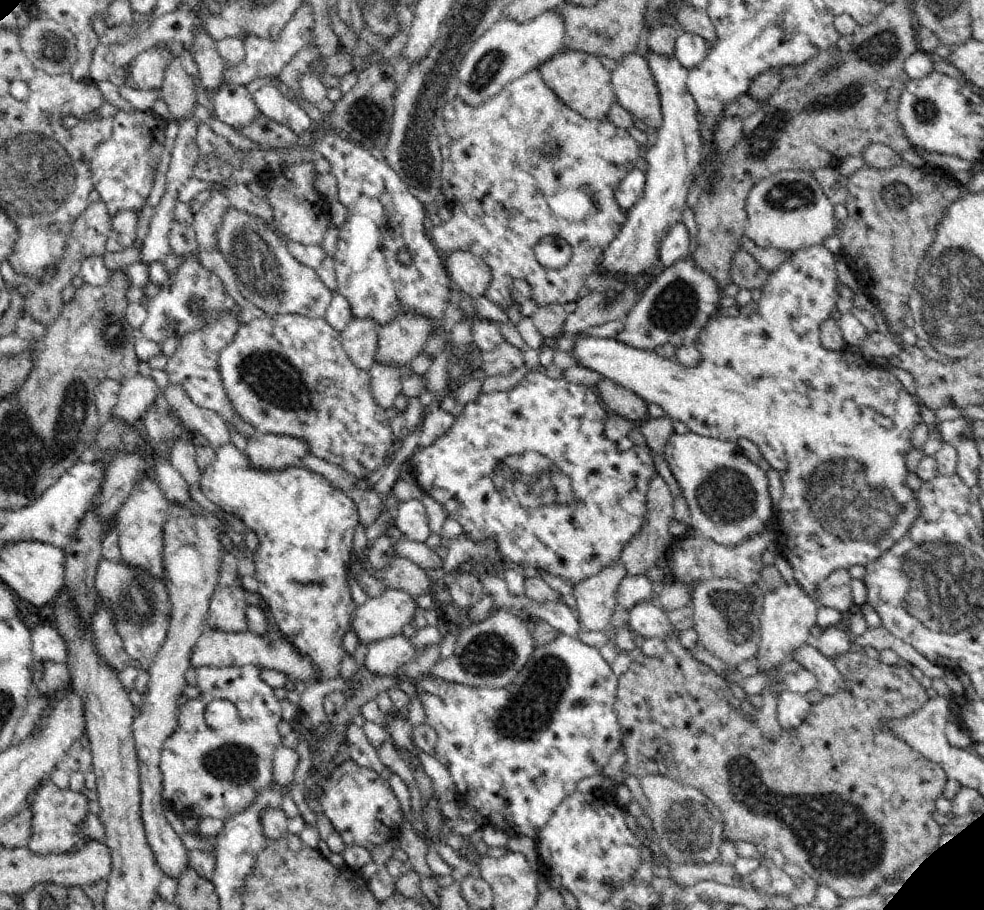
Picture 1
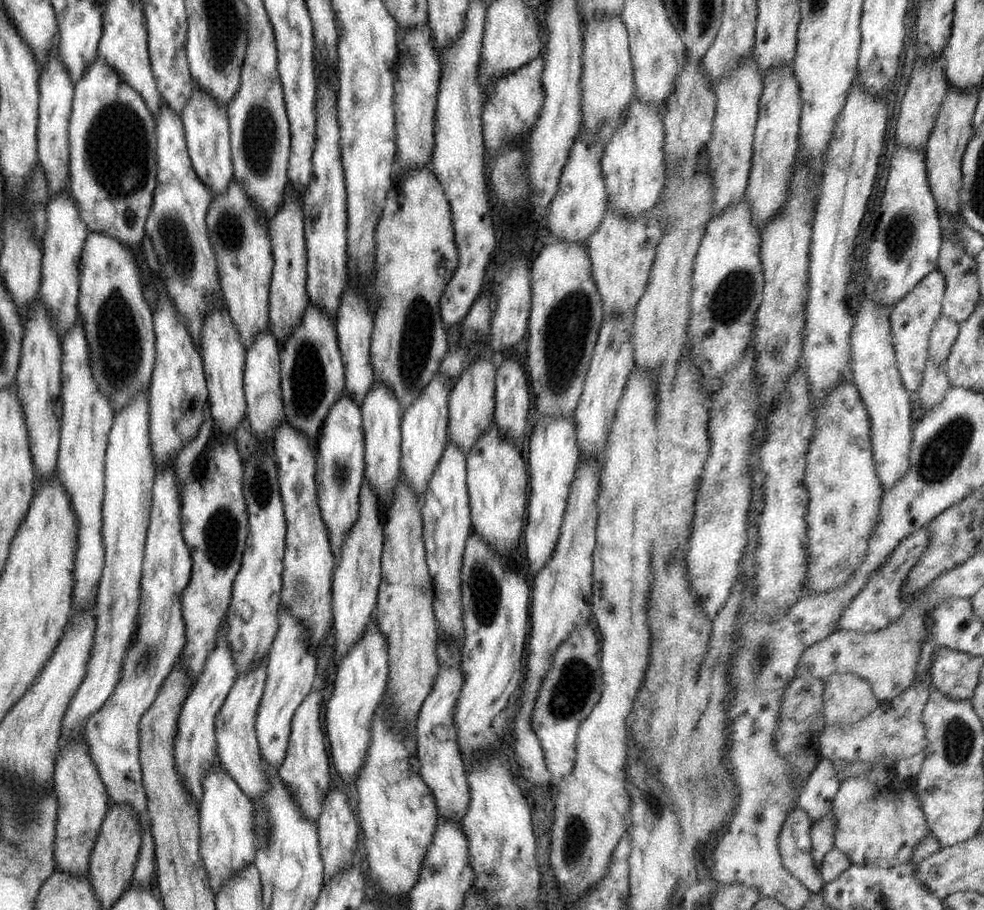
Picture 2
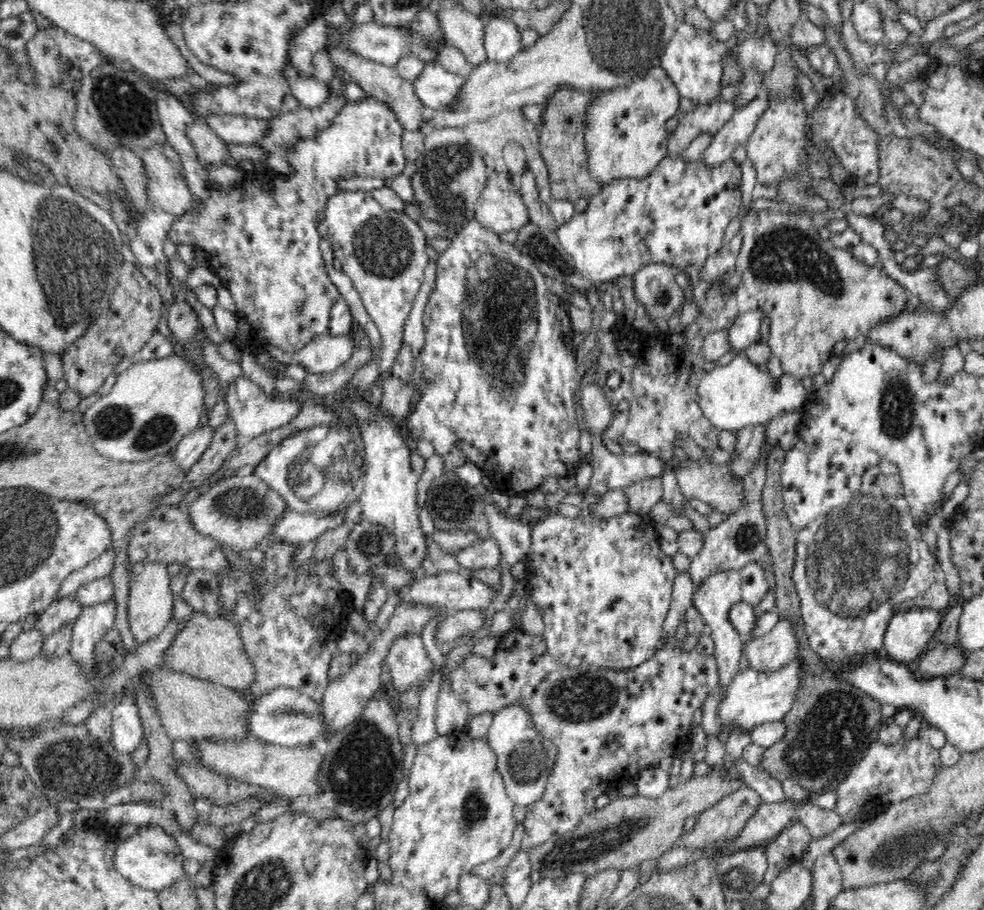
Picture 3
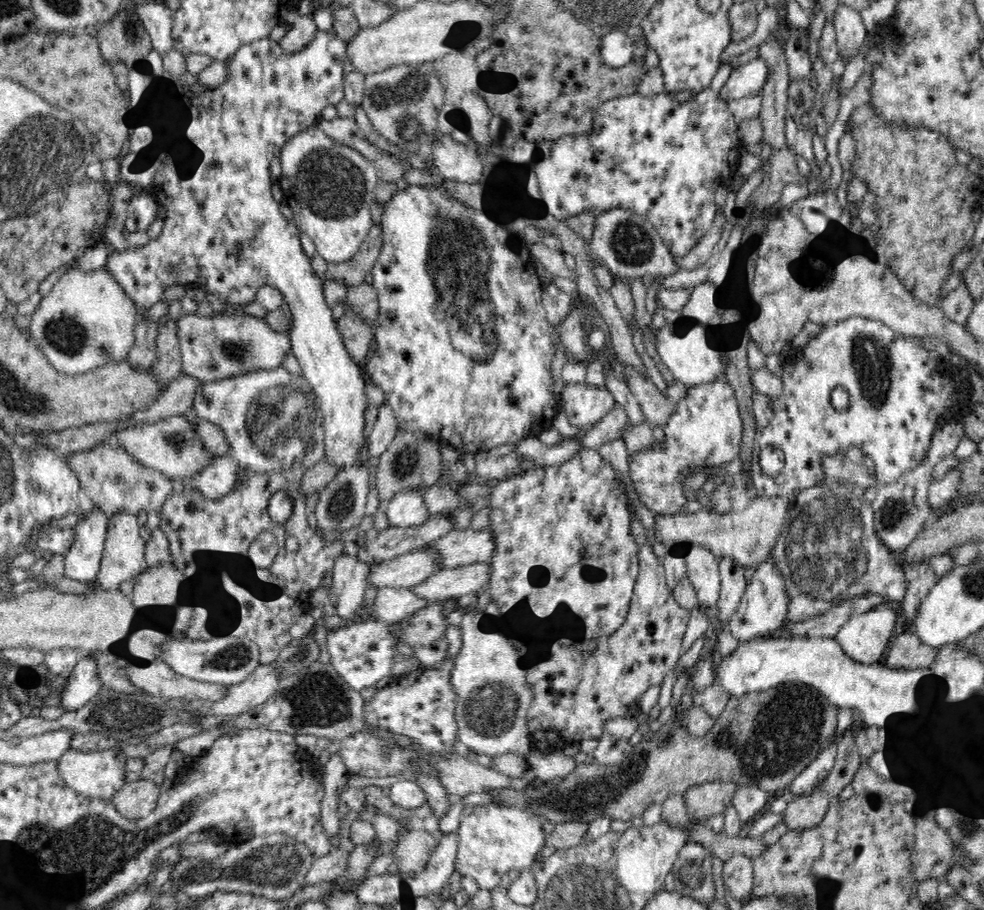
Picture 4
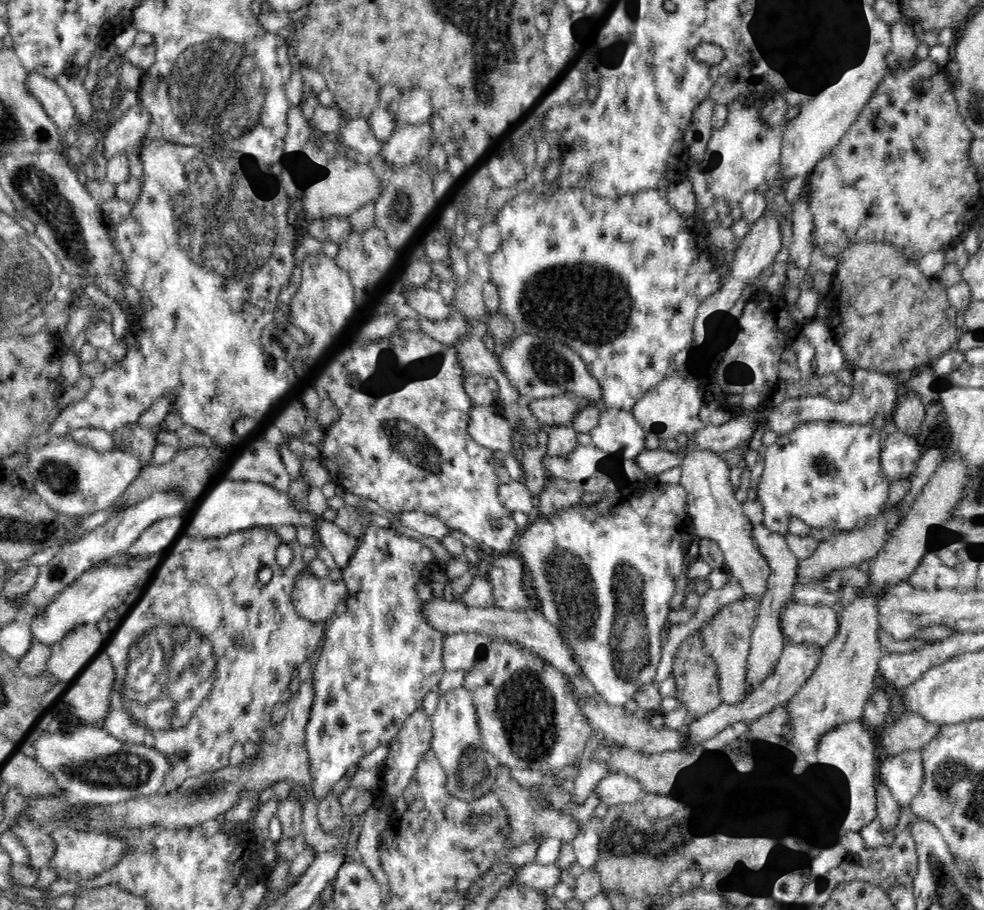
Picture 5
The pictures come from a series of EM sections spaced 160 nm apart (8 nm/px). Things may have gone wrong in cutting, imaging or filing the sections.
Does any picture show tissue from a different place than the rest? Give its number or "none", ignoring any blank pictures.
2

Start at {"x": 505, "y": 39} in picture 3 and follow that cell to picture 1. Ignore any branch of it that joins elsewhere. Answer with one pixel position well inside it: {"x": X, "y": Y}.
{"x": 792, "y": 708}

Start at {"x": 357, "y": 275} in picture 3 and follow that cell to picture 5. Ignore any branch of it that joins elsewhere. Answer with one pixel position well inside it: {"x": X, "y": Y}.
{"x": 325, "y": 303}

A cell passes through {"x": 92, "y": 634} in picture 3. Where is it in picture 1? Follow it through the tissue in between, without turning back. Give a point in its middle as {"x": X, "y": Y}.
{"x": 672, "y": 160}

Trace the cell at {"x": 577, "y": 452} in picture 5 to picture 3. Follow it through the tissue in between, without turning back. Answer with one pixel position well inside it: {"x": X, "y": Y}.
{"x": 737, "y": 396}

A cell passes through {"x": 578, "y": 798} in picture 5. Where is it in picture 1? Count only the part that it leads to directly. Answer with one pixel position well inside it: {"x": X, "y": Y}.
{"x": 211, "y": 426}

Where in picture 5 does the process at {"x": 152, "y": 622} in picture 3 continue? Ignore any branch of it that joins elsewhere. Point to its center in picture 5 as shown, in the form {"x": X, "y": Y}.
{"x": 73, "y": 661}

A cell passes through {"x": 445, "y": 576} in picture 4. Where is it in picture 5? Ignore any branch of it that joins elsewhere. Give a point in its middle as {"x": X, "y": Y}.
{"x": 462, "y": 651}

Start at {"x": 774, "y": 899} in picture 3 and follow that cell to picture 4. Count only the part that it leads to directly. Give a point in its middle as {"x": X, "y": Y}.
{"x": 739, "y": 873}

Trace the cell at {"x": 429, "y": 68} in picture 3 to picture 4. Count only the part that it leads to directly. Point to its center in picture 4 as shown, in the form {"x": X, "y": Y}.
{"x": 371, "y": 13}

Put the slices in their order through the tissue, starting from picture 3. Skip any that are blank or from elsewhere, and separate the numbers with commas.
3, 4, 1, 5

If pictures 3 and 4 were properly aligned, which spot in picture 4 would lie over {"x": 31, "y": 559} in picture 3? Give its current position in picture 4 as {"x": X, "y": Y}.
{"x": 9, "y": 506}

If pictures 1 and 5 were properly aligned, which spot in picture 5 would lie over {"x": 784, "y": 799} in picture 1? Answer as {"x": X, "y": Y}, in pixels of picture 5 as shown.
{"x": 489, "y": 41}

